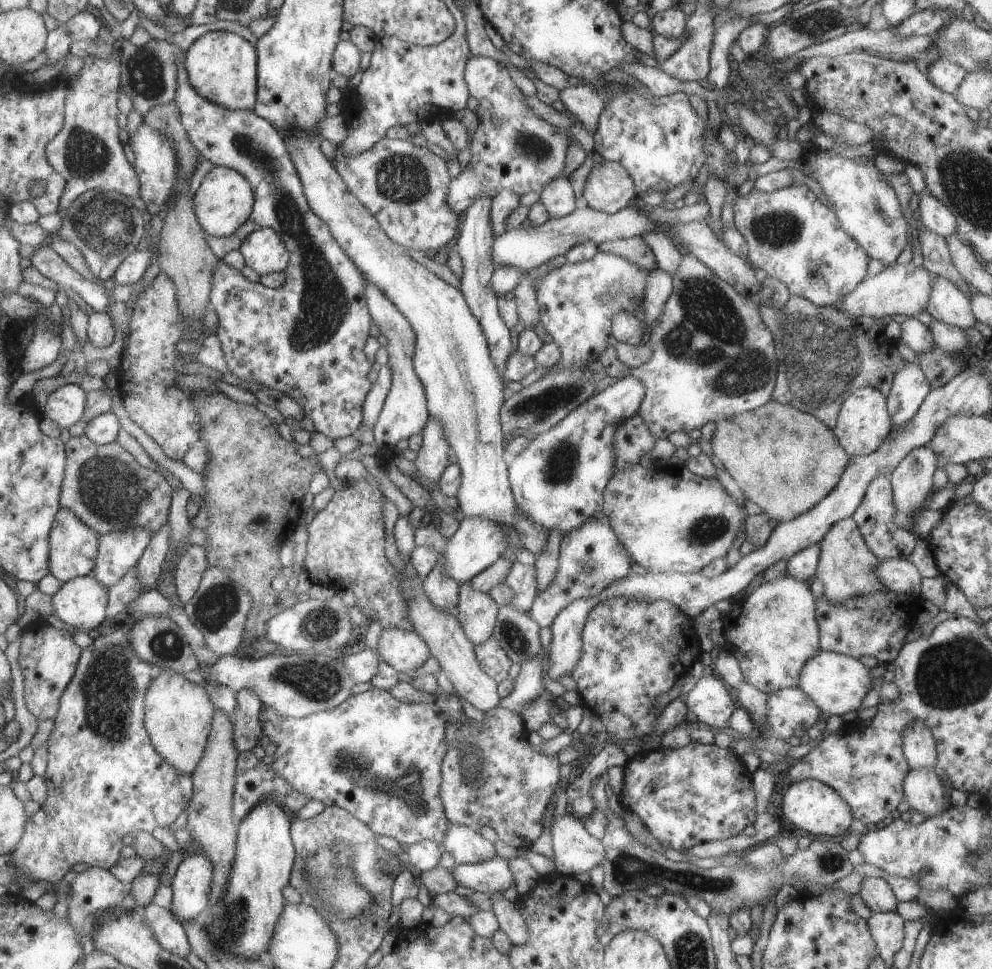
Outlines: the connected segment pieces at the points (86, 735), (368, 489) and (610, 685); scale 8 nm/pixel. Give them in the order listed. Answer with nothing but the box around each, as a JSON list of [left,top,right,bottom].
[[10,624,193,888],[303,479,413,630],[571,595,702,742]]

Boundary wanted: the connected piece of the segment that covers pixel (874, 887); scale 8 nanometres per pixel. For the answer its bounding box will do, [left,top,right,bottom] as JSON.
[858,876,899,913]

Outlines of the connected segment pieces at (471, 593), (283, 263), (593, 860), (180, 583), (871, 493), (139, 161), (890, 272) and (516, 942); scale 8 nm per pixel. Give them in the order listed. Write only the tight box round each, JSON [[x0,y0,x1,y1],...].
[[455,581,498,645],[239,227,290,275],[551,812,606,878],[174,545,208,605],[852,475,918,559],[130,123,179,215],[834,261,934,319],[490,893,529,946]]

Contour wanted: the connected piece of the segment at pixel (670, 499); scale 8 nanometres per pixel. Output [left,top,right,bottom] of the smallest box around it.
[603,464,748,573]

